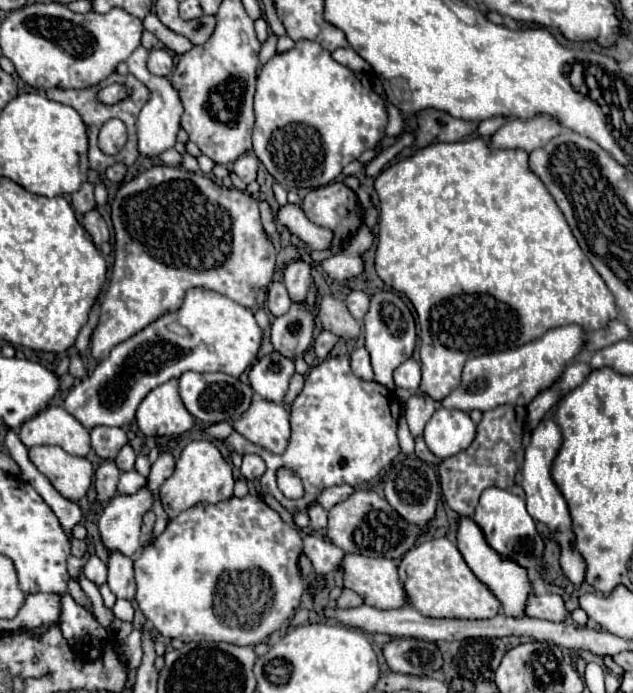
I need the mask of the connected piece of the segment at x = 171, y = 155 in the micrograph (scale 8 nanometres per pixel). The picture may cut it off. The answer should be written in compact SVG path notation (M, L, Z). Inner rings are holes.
M168 148L164 150L162 154L156 156L162 164L168 164L168 166L180 166L180 154L174 150L174 148Z

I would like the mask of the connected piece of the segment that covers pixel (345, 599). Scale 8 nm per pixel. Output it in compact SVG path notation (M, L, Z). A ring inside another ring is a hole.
M344 588L342 596L336 600L336 604L338 604L338 608L354 608L354 606L362 606L362 604L364 604L364 600L362 600L356 592L352 592L352 590L346 590L346 588Z

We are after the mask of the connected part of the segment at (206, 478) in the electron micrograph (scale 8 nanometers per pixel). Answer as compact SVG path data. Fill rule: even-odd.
M210 440L190 442L180 454L174 474L160 486L160 500L162 500L162 504L166 508L166 514L170 518L188 510L188 508L192 508L200 500L216 504L220 500L228 500L232 496L234 496L232 468L226 464L220 450Z

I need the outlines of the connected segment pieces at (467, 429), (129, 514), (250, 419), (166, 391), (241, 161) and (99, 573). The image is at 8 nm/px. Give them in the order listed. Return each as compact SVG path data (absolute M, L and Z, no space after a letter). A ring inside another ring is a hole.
M438 408L424 428L424 442L438 458L466 450L476 438L476 424L462 410Z
M144 488L132 496L116 496L112 498L98 522L100 540L108 554L124 554L132 558L140 544L140 522L146 510L152 508L152 496Z
M254 398L252 406L234 422L234 430L254 444L264 446L274 454L282 454L290 438L288 412L282 404Z
M178 380L152 390L136 412L142 434L148 436L180 436L194 426L194 418L178 396Z
M244 154L240 156L234 164L232 164L232 172L242 178L246 184L254 182L256 180L256 170L258 170L258 160L250 154Z
M90 556L84 570L86 570L86 576L90 578L90 582L94 582L94 584L106 584L108 570L106 570L106 564L98 556Z

